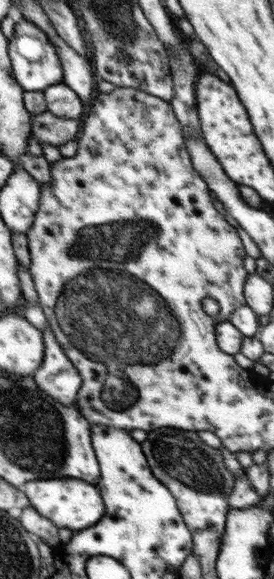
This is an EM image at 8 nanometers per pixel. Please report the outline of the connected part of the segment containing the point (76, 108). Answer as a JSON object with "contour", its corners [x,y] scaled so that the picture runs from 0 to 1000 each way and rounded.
{"contour":[[[230,142],[172,150],[157,162],[172,192],[201,200],[299,206],[314,197],[318,188],[285,162]]]}

